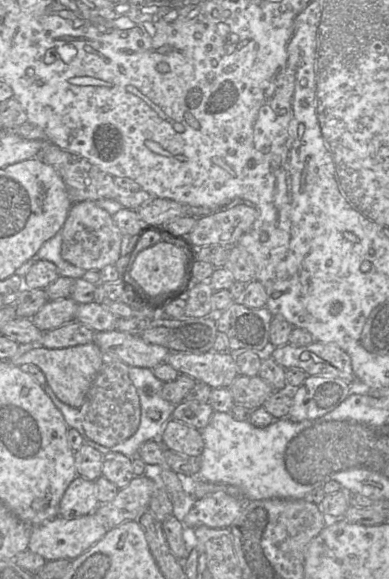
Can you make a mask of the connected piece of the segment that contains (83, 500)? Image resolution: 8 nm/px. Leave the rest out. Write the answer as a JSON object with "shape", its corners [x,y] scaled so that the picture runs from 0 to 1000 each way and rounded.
{"shape":[[[198,822],[170,845],[152,872],[152,891],[193,896],[244,884],[254,874],[244,831]]]}

